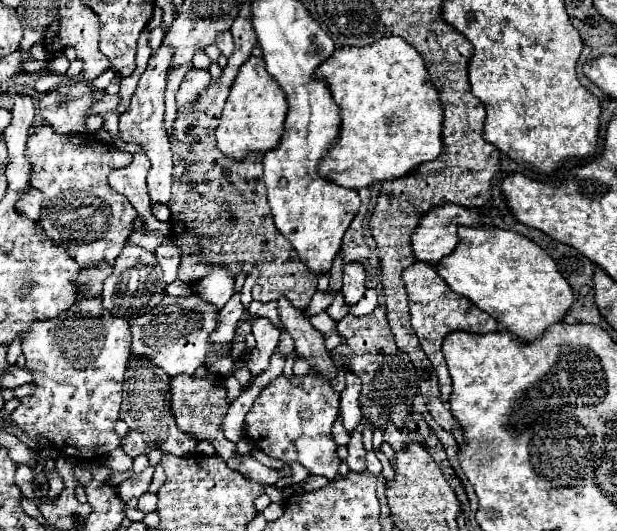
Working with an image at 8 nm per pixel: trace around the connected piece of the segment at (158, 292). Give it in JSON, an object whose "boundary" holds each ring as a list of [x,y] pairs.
{"boundary":[[[125,245],[121,255],[113,263],[113,273],[105,279],[103,283],[103,307],[113,315],[113,317],[139,317],[147,313],[151,307],[155,307],[165,295],[165,285],[163,285],[163,271],[157,265],[157,259],[151,251],[137,247],[137,245]]]}

